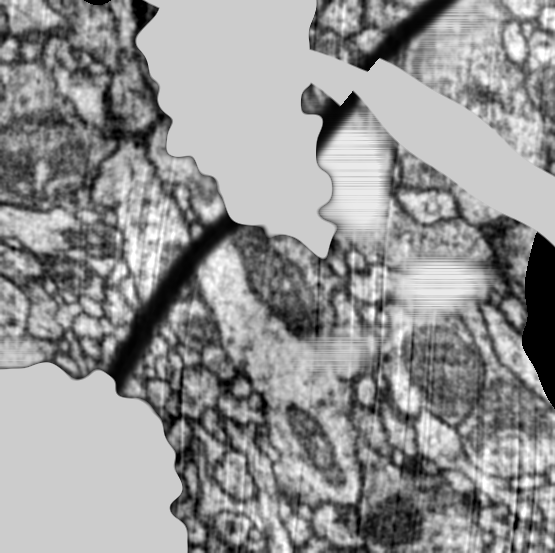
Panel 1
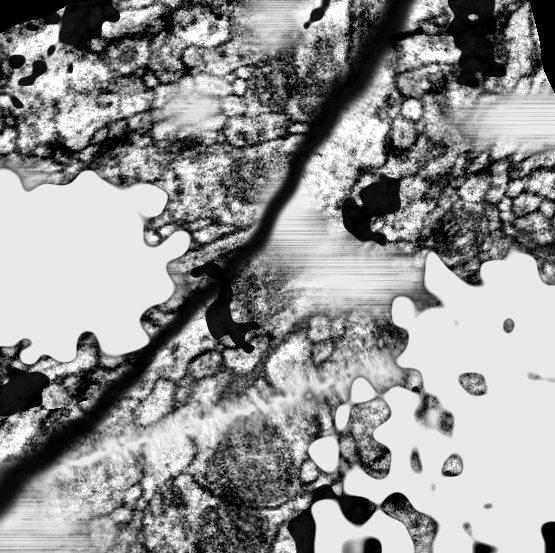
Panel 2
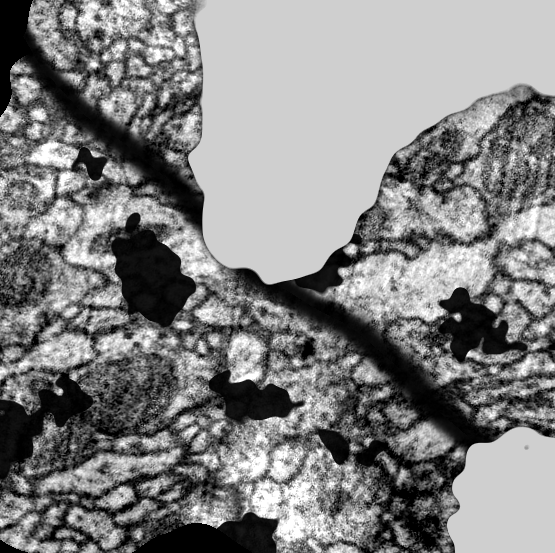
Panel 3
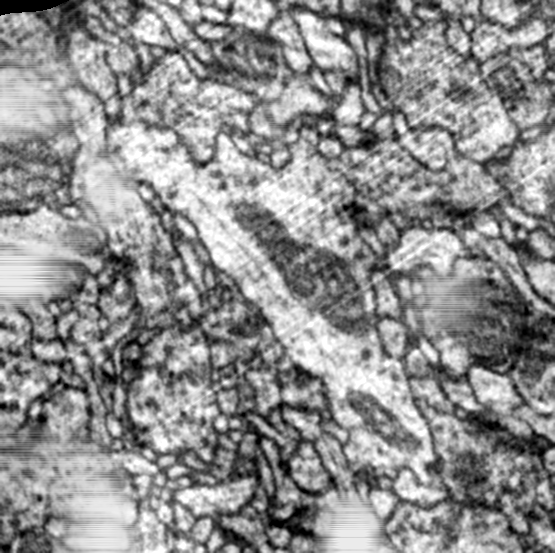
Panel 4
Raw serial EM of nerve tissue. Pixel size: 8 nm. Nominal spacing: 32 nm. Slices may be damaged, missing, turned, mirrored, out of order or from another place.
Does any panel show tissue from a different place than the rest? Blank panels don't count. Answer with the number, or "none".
none

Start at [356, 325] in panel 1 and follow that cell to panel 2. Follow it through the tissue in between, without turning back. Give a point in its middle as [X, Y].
[243, 359]

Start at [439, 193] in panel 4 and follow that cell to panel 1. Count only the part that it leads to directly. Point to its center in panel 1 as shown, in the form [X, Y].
[386, 237]

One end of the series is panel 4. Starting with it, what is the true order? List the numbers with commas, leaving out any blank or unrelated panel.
4, 1, 3, 2

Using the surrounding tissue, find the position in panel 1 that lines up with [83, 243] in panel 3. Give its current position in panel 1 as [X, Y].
[338, 486]

